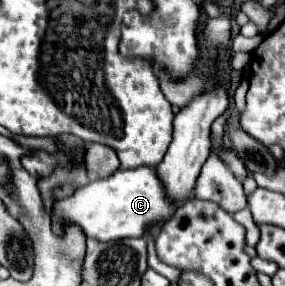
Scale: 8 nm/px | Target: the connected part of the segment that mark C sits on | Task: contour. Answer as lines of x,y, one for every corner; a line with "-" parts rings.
142,166
132,170
116,170
112,176
104,180
92,180
84,188
76,190
70,198
54,204
54,232
62,234
62,224
72,222
78,224
88,238
98,238
100,242
122,240
122,238
140,238
148,228
170,220
178,206
194,200
194,192
186,196
182,202
174,202
166,190
162,180
156,174
156,166

